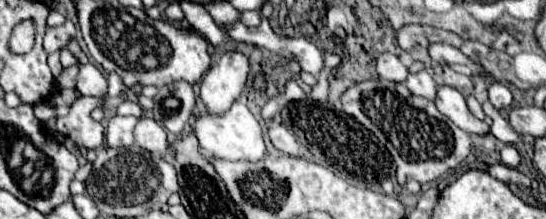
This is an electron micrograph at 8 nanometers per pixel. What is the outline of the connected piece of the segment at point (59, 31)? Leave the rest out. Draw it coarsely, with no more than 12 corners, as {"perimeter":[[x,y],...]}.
{"perimeter":[[66,20],[62,26],[46,28],[44,52],[62,50],[76,26]]}

